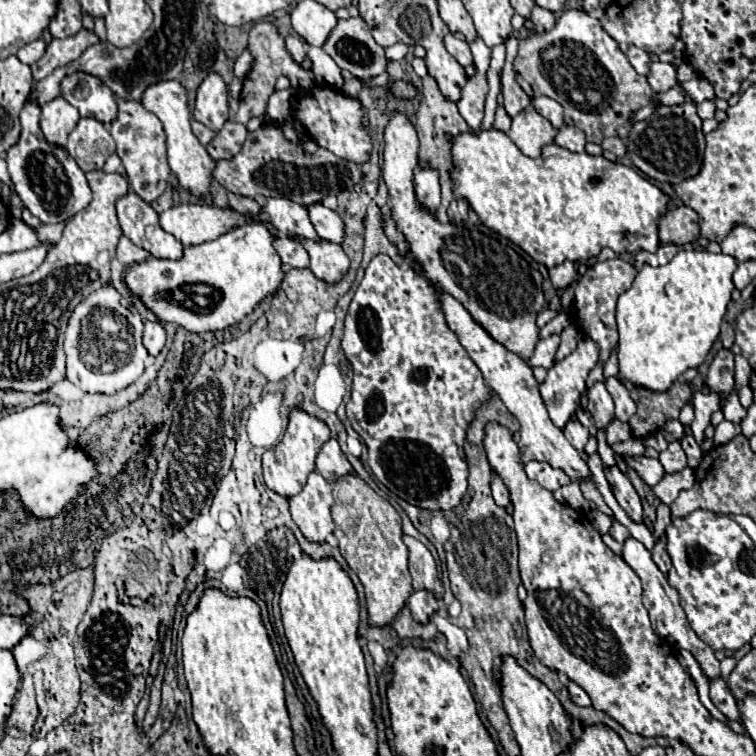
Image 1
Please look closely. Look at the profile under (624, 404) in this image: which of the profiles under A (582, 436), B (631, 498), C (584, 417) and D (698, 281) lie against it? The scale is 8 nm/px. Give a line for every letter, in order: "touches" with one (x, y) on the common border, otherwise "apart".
A: apart
B: apart
C: apart
D: touches (621, 382)

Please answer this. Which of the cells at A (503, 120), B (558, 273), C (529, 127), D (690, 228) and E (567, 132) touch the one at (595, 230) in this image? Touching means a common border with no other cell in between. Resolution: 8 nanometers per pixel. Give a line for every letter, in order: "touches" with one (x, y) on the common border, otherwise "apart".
A: touches (493, 122)
B: touches (563, 262)
C: touches (522, 151)
D: touches (659, 224)
E: touches (568, 149)

